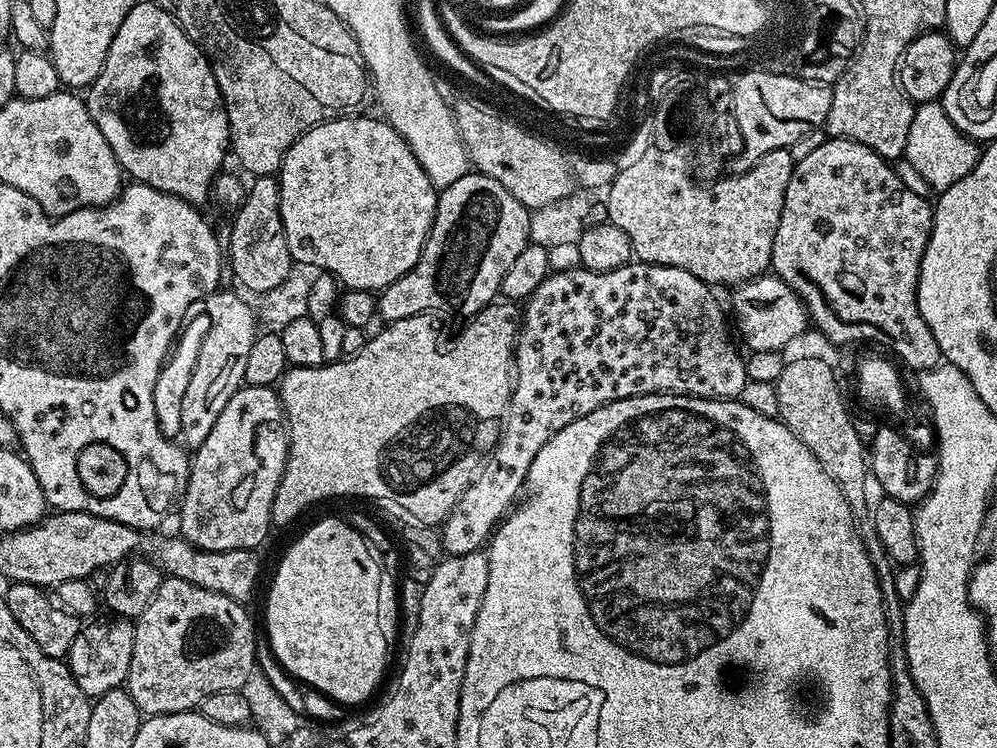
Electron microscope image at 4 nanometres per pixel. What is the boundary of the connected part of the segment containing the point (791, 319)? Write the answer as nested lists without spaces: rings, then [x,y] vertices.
[[[775,274],[757,276],[739,285],[732,296],[732,312],[736,315],[736,324],[740,327],[739,339],[749,345],[753,352],[778,352],[787,349],[787,344],[795,336],[810,328],[810,317],[804,303],[797,298]]]

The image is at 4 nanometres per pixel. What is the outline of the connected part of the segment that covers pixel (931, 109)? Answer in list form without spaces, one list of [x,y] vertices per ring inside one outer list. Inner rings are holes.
[[[943,103],[916,104],[915,110],[914,118],[910,122],[910,138],[906,138],[903,159],[908,160],[910,166],[914,166],[914,170],[918,170],[918,174],[922,174],[922,178],[928,183],[929,189],[933,193],[939,194],[950,186],[954,186],[954,182],[966,178],[966,174],[970,174],[970,170],[974,170],[974,166],[980,161],[981,149],[978,147],[977,141],[962,135],[954,126],[954,122],[950,122]]]

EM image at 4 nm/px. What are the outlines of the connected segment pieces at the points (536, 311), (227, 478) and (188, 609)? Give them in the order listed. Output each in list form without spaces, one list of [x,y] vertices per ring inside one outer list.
[[[629,262],[622,265],[618,270],[610,270],[609,272],[592,272],[583,266],[562,270],[561,272],[550,271],[522,308],[522,327],[519,329],[514,345],[512,399],[508,402],[508,410],[502,420],[500,439],[487,459],[483,461],[482,471],[473,476],[472,481],[468,484],[468,489],[462,494],[462,498],[456,503],[454,510],[445,518],[442,527],[439,529],[438,533],[442,541],[443,551],[449,556],[481,551],[489,543],[492,533],[496,531],[506,513],[517,503],[518,497],[521,495],[519,492],[522,492],[528,479],[530,462],[534,462],[534,458],[538,458],[538,450],[542,450],[542,446],[546,446],[546,442],[554,434],[558,434],[558,430],[570,426],[570,422],[598,410],[603,404],[609,404],[615,400],[630,398],[631,396],[654,394],[655,392],[669,392],[679,396],[701,396],[711,400],[730,400],[739,397],[743,387],[749,382],[746,366],[744,365],[745,357],[742,352],[740,356],[739,350],[736,349],[737,341],[735,339],[732,341],[728,337],[728,328],[724,325],[724,312],[720,309],[720,304],[716,301],[716,296],[712,292],[715,291],[694,274],[690,274],[686,270],[667,268],[661,264]]]
[[[241,386],[230,398],[230,402],[226,402],[226,410],[218,414],[218,422],[214,422],[214,430],[210,430],[206,442],[202,442],[202,446],[195,449],[191,457],[188,484],[178,504],[179,535],[189,540],[195,548],[207,552],[259,549],[268,528],[273,527],[272,507],[280,480],[284,477],[284,469],[288,467],[289,443],[290,436],[286,431],[286,417],[280,405],[279,391],[275,387]]]
[[[167,577],[156,591],[156,597],[146,606],[146,610],[135,621],[136,637],[134,638],[133,657],[130,659],[126,691],[132,695],[134,702],[140,707],[141,713],[148,716],[165,716],[167,712],[190,712],[193,711],[210,694],[222,694],[223,692],[238,692],[243,682],[249,677],[250,672],[256,670],[255,642],[258,639],[256,628],[248,617],[248,612],[239,600],[231,600],[222,594],[214,594],[214,590],[206,590],[202,586],[194,586],[194,582],[186,582],[182,578]]]

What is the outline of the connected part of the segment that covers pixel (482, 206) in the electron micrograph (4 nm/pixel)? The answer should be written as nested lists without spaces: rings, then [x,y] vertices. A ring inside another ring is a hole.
[[[469,170],[450,186],[446,186],[436,198],[436,217],[424,243],[418,262],[402,278],[398,278],[378,296],[378,316],[391,322],[436,312],[457,312],[463,318],[471,318],[497,299],[502,280],[522,250],[530,243],[529,209],[524,207],[506,186],[494,182],[494,178]]]

